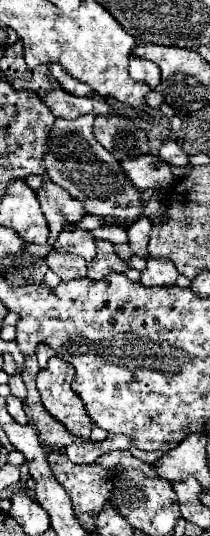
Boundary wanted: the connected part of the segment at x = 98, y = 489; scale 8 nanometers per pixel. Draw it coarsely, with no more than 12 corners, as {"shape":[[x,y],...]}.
{"shape":[[60,448],[48,464],[76,514],[96,514],[110,496],[110,470],[74,464]]}

